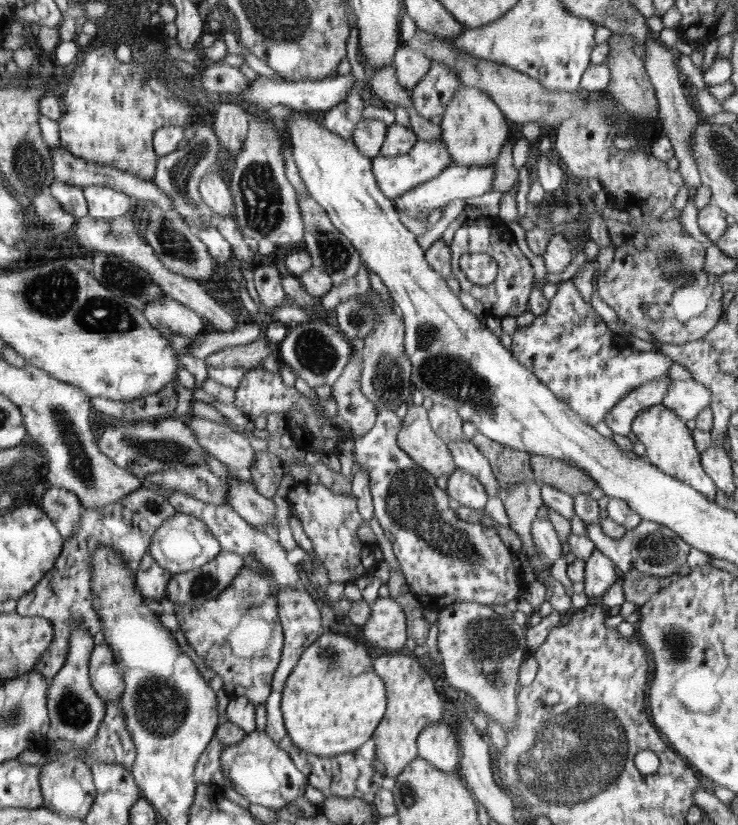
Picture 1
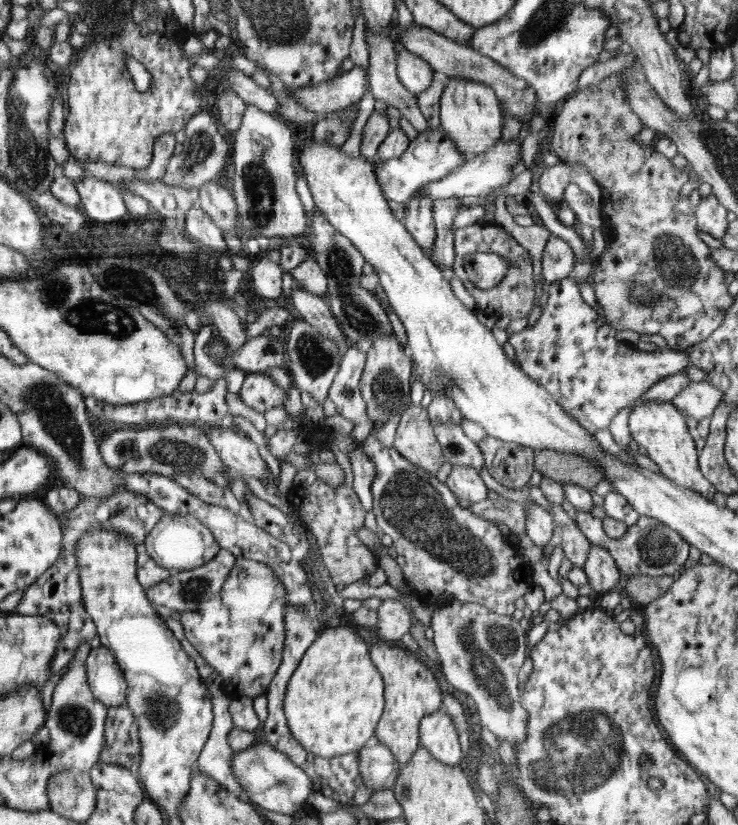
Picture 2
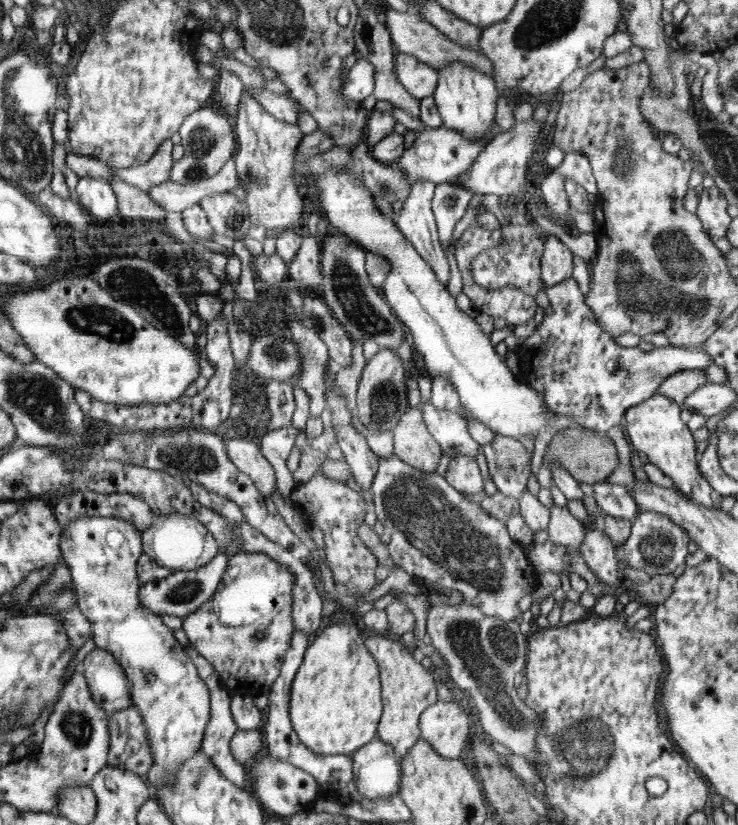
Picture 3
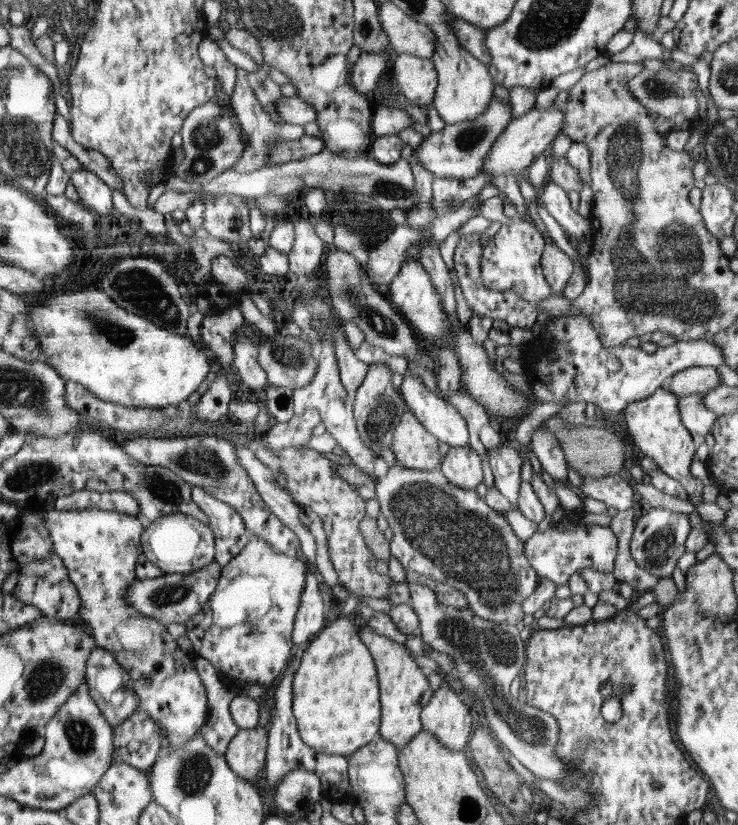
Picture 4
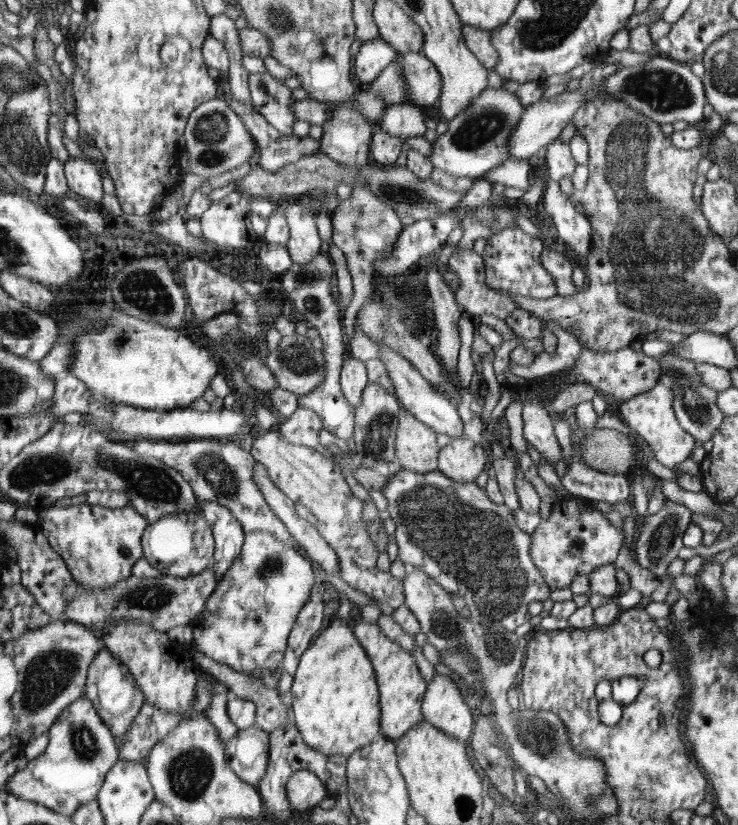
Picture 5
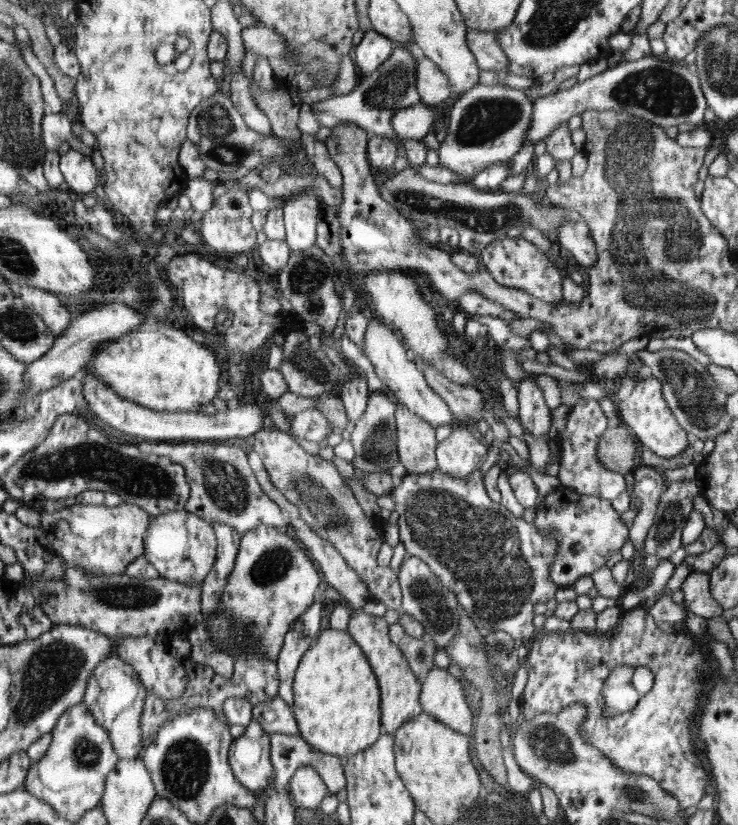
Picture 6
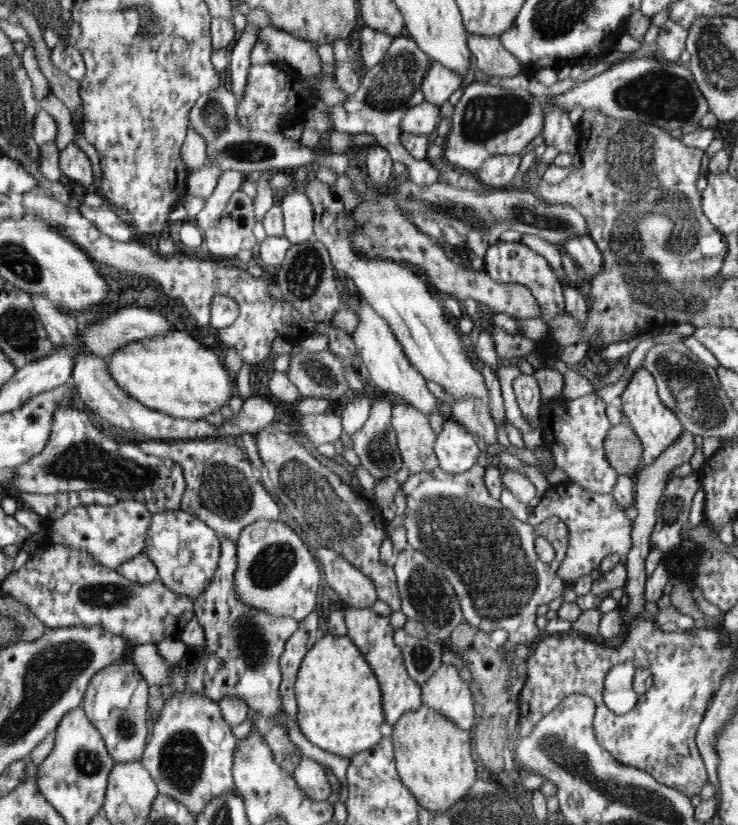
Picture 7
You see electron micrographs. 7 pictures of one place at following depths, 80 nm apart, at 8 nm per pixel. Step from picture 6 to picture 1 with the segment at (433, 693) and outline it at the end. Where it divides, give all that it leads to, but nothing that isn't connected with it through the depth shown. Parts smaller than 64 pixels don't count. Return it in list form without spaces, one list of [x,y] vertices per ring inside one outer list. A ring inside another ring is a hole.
[[[442,719],[428,723],[418,738],[418,756],[445,773],[454,773],[460,762],[460,748],[452,726]]]

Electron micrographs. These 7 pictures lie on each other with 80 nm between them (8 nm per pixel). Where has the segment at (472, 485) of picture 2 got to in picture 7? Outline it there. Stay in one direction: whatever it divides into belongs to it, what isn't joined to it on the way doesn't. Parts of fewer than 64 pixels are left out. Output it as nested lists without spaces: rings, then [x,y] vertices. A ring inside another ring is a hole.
[[[451,418],[445,420],[439,432],[435,451],[439,455],[440,469],[454,474],[472,469],[480,456],[474,436]]]

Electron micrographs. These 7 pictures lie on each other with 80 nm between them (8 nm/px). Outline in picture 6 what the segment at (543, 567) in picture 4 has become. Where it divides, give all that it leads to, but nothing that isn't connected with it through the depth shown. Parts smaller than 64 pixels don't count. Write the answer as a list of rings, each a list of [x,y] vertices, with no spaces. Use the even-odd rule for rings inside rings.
[[[558,487],[548,494],[536,508],[534,525],[545,537],[559,542],[555,562],[551,564],[551,578],[557,585],[570,587],[580,577],[591,575],[605,567],[605,562],[618,553],[629,539],[629,528],[614,510],[611,501],[585,495],[568,487]]]

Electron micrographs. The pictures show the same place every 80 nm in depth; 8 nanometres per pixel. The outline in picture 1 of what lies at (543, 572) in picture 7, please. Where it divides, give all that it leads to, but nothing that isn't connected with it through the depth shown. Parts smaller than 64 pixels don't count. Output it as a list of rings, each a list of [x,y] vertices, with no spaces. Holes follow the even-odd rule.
[[[383,408],[378,412],[375,425],[364,435],[351,434],[352,440],[354,440],[354,458],[356,462],[361,466],[360,469],[364,469],[369,472],[369,487],[371,495],[373,496],[374,514],[378,520],[378,524],[383,530],[388,530],[394,535],[393,552],[396,555],[398,562],[400,563],[401,570],[405,575],[405,580],[411,589],[420,596],[420,602],[424,608],[445,608],[450,603],[461,602],[478,602],[480,605],[487,605],[488,607],[494,605],[502,605],[511,607],[510,600],[514,600],[518,594],[520,594],[520,582],[516,580],[516,565],[512,562],[512,550],[500,540],[500,536],[496,533],[496,529],[485,526],[481,523],[471,523],[463,521],[457,514],[448,506],[449,494],[446,494],[446,490],[438,488],[436,486],[436,479],[432,482],[432,475],[421,468],[416,463],[407,451],[404,451],[398,443],[399,430],[402,429],[403,421],[397,418],[396,412],[389,408]]]

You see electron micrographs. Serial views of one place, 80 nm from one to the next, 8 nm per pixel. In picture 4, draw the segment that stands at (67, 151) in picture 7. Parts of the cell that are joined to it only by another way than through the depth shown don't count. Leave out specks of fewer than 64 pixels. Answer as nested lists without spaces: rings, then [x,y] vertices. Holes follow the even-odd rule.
[[[78,170],[70,175],[70,181],[82,200],[81,205],[97,217],[114,214],[112,190],[94,172]]]

